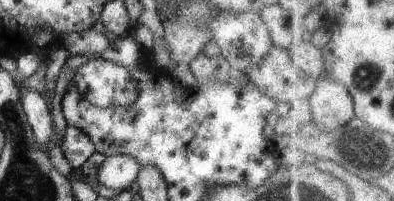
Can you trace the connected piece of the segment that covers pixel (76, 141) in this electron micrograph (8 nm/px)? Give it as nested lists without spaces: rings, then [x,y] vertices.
[[[67,126],[61,140],[61,151],[74,171],[80,168],[97,149],[83,130],[75,126]]]

